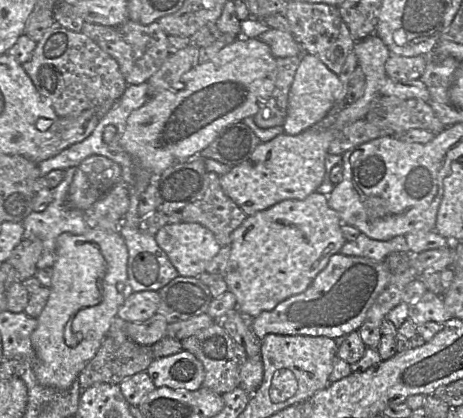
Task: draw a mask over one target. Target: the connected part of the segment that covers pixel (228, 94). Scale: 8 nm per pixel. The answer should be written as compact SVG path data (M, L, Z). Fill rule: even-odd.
M240 34L211 60L183 74L180 80L185 84L183 90L164 90L132 111L121 146L140 168L160 176L174 164L197 157L227 126L253 117L271 96L276 76L276 58L269 46L258 38Z

